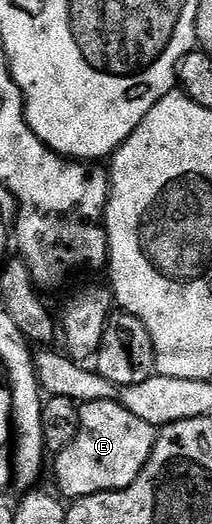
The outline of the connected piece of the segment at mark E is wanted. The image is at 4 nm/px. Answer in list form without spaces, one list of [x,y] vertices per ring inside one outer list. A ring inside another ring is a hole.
[[[118,400],[80,404],[79,430],[73,443],[53,457],[58,492],[74,499],[129,487],[145,467],[156,436],[154,426],[133,415]]]

